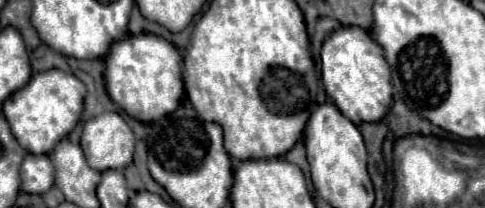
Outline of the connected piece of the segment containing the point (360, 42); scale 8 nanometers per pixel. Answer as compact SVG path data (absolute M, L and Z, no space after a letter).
M341 27L333 31L321 47L321 79L327 95L355 125L365 121L381 121L391 107L393 87L391 69L383 57L381 45L377 45L361 27Z

